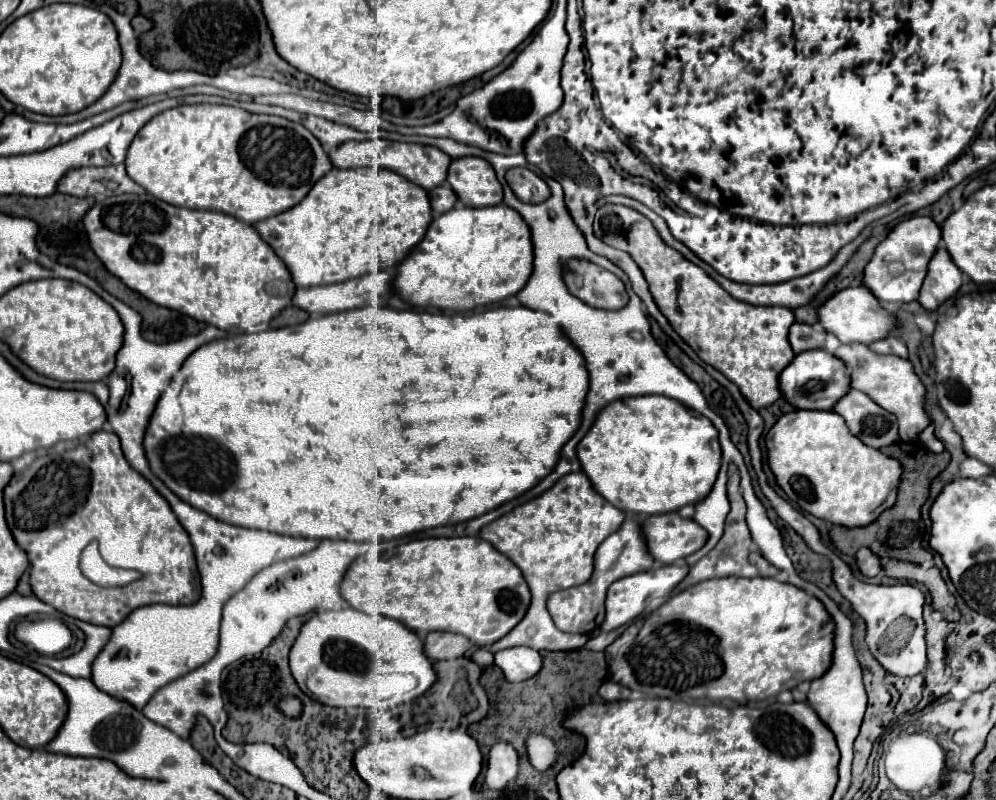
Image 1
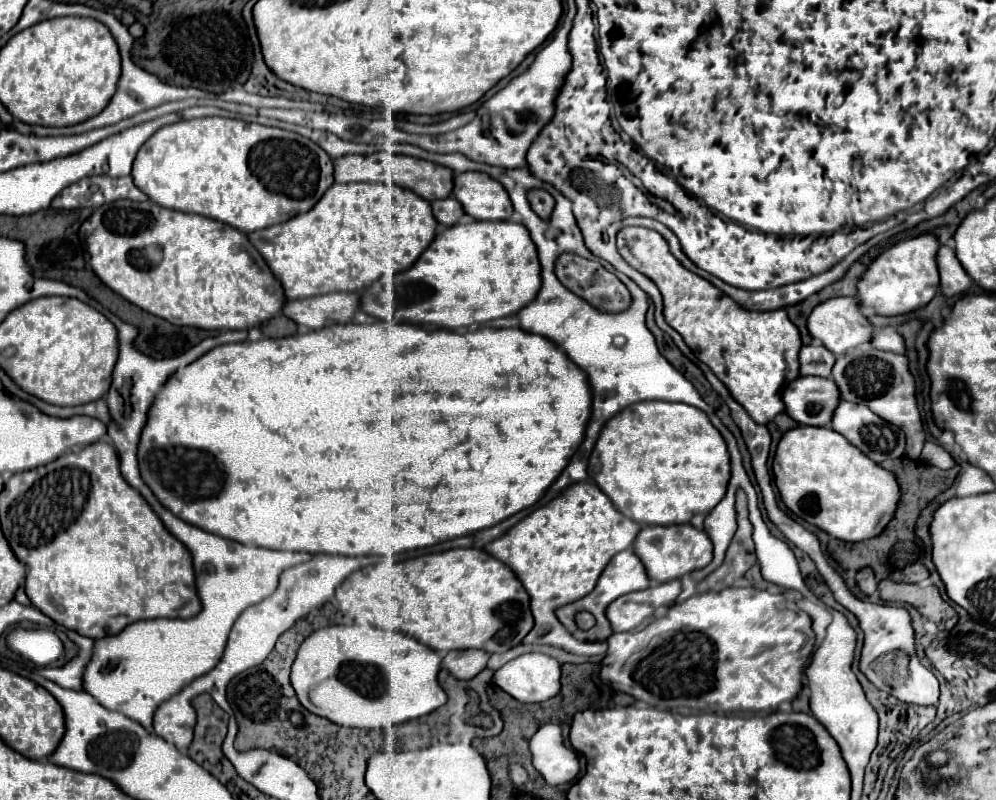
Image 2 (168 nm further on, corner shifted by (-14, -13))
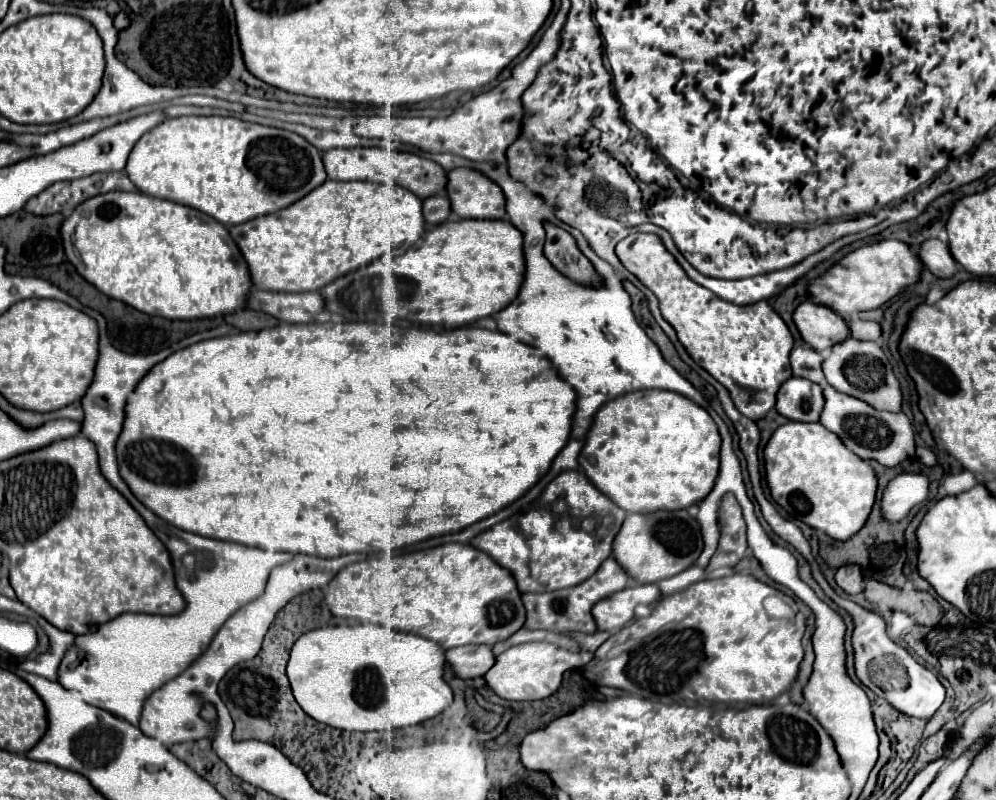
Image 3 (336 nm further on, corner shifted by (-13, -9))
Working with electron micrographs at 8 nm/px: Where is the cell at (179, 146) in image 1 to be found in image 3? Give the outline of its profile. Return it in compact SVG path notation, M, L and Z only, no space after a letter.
M222 116L168 118L136 142L126 174L140 192L196 208L224 226L280 212L328 178L320 152L306 138Z

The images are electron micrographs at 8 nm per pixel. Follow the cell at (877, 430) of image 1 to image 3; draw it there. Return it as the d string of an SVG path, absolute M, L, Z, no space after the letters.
M824 386L824 398L826 398L822 412L824 420L820 422L828 430L832 430L846 444L846 448L850 448L862 460L878 460L884 466L896 466L906 458L914 456L914 448L916 448L914 428L902 412L900 414L880 412L854 396L836 392L832 386Z

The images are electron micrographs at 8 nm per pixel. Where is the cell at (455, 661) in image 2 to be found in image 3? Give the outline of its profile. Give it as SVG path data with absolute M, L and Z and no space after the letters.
M458 646L446 652L446 660L460 678L478 678L484 676L492 664L492 646Z

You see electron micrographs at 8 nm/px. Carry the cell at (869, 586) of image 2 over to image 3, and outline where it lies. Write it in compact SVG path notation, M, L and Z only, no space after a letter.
M842 566L836 570L836 582L838 586L848 594L860 594L862 592L862 570L860 566Z

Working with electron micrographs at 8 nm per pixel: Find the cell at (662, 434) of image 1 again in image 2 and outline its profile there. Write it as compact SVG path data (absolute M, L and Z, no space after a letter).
M647 400L607 420L589 456L587 474L627 518L667 526L713 510L727 490L731 470L723 436L705 412L687 404Z

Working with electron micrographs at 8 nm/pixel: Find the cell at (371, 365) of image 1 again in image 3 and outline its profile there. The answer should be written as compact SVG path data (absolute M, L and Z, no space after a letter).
M322 312L316 314L314 322L306 324L288 324L278 320L278 326L274 328L204 340L178 350L156 364L150 374L140 380L132 398L128 398L126 422L116 446L120 474L136 498L176 528L262 550L290 554L302 552L320 558L364 550L384 552L416 544L432 536L458 532L504 510L522 498L548 472L550 462L570 438L576 390L560 376L556 366L540 354L538 348L530 348L514 336L478 326L436 332L432 328L414 326L398 328L394 326L396 324L386 324L382 320L376 322L379 324L318 324L315 322L318 320L322 320Z

